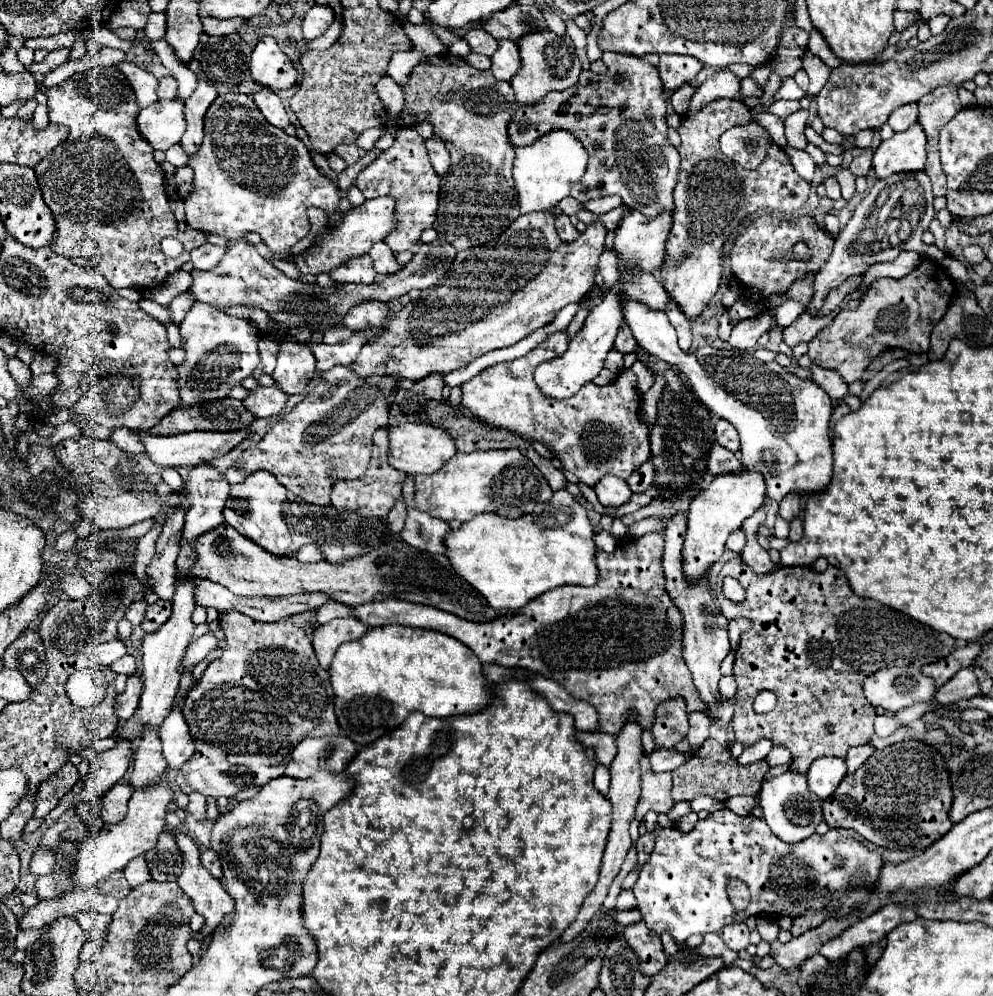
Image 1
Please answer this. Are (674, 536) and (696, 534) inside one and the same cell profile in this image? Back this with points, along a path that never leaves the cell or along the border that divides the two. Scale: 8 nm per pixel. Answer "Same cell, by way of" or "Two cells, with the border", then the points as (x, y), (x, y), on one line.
Two cells, with the border (686, 514), (687, 530), (684, 545), (682, 548), (682, 570), (684, 576), (686, 577), (686, 580), (689, 580), (690, 582), (700, 581), (708, 576)

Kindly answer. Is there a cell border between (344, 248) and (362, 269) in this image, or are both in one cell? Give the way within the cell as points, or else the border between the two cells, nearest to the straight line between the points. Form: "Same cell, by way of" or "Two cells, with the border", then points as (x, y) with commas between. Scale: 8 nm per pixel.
Two cells, with the border (329, 273), (331, 271), (334, 271), (334, 268), (337, 268), (338, 266), (340, 266), (340, 264), (346, 263), (346, 260), (368, 253)

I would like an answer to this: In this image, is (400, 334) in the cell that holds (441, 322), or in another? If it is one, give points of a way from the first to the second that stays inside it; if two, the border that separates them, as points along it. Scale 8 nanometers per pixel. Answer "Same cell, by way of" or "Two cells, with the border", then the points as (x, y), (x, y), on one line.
Same cell, by way of (419, 323)

